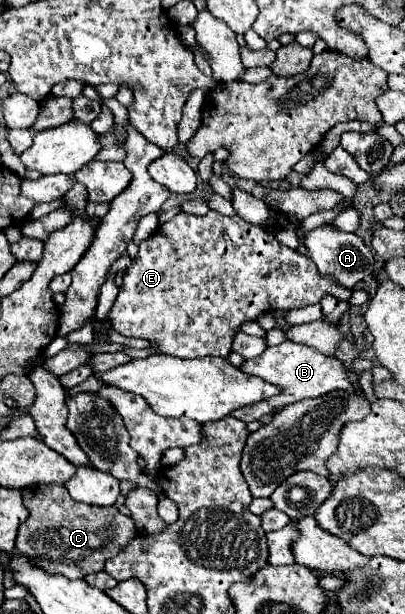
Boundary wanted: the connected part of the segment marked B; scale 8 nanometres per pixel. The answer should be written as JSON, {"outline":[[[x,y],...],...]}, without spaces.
{"outline":[[[285,341],[285,343],[275,345],[275,347],[267,347],[265,353],[261,353],[261,357],[245,361],[239,369],[243,373],[257,375],[263,381],[267,381],[271,385],[277,385],[281,389],[281,393],[275,395],[275,397],[263,399],[259,403],[253,403],[253,405],[247,405],[247,407],[241,407],[241,409],[235,409],[231,413],[235,419],[241,419],[245,423],[257,421],[263,415],[273,413],[275,409],[281,409],[281,407],[285,407],[289,403],[303,401],[303,399],[315,399],[315,397],[321,397],[321,395],[325,395],[329,391],[335,391],[335,389],[353,391],[353,385],[351,385],[351,381],[347,379],[347,373],[345,373],[345,365],[339,359],[327,357],[321,351],[313,349],[313,347],[291,343],[291,341]]]}

